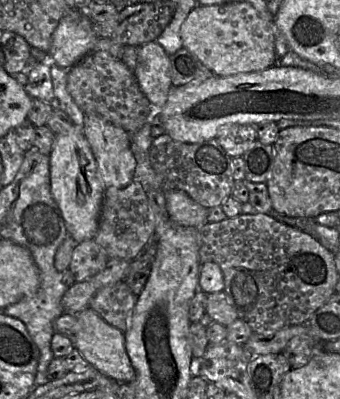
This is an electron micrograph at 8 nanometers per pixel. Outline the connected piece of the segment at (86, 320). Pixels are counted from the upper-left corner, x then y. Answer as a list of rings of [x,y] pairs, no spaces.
[[[91,307],[77,313],[76,316],[79,330],[72,338],[72,342],[84,359],[101,373],[117,382],[133,382],[136,374],[126,352],[124,333],[108,324]]]

